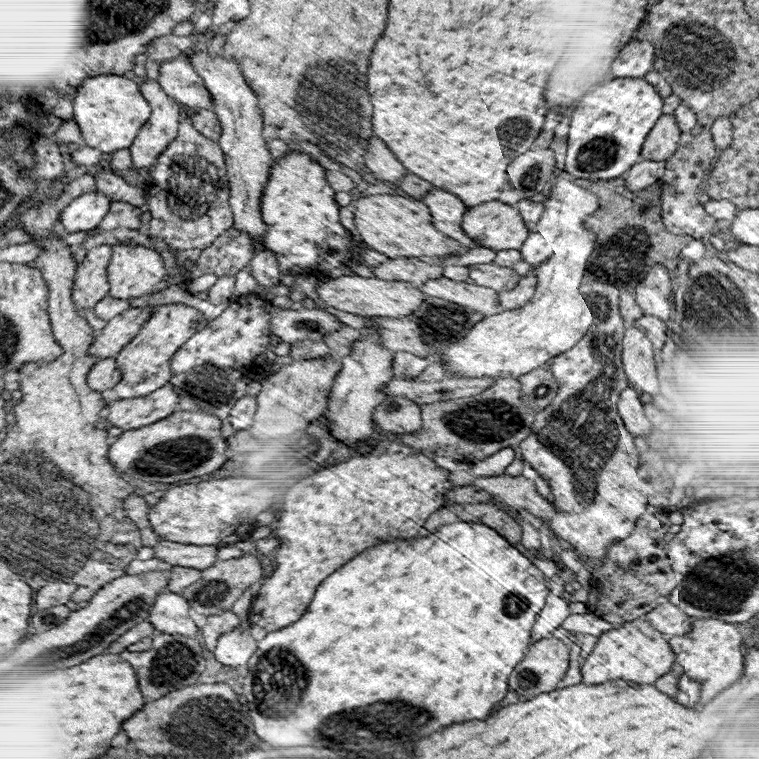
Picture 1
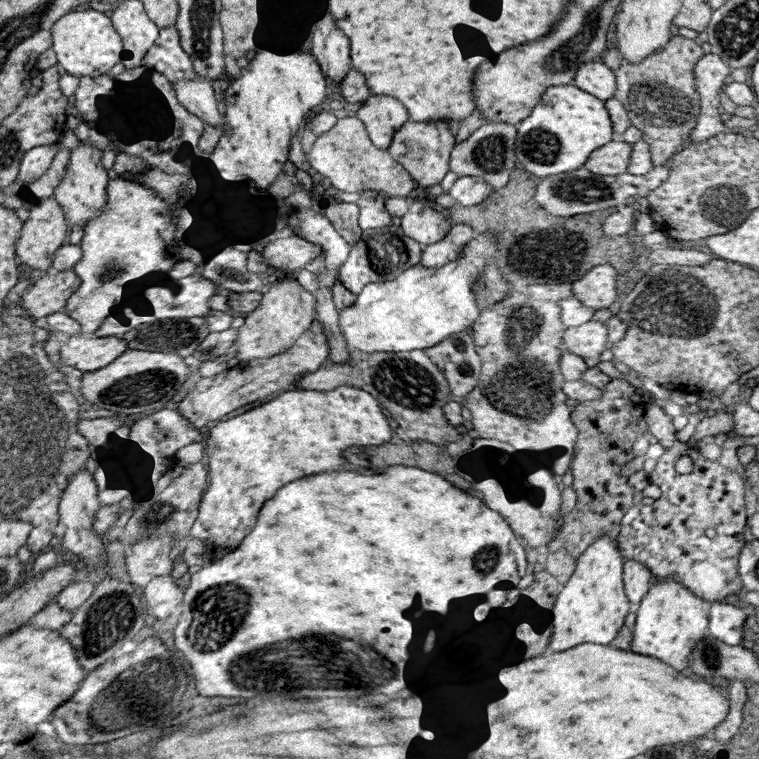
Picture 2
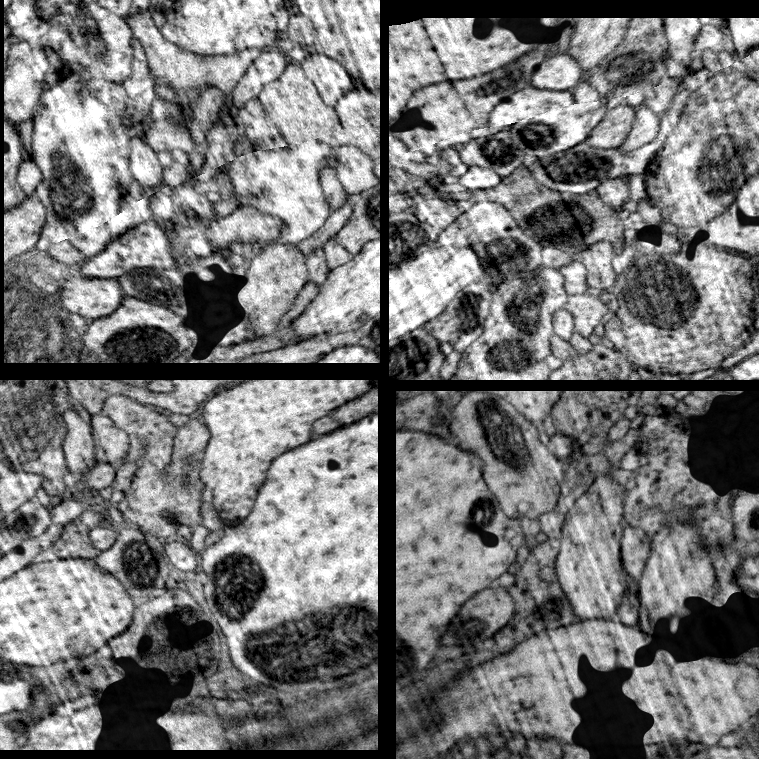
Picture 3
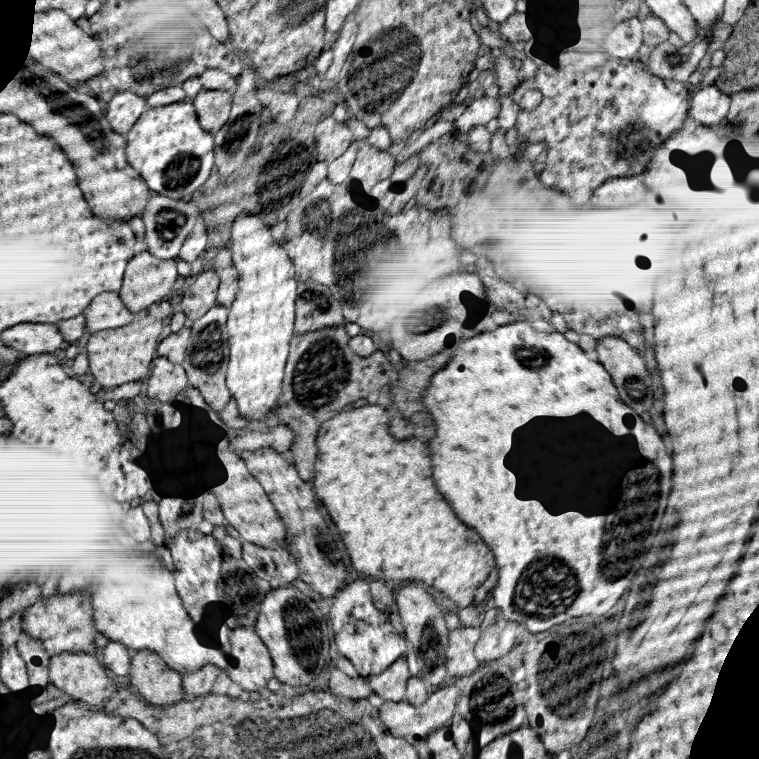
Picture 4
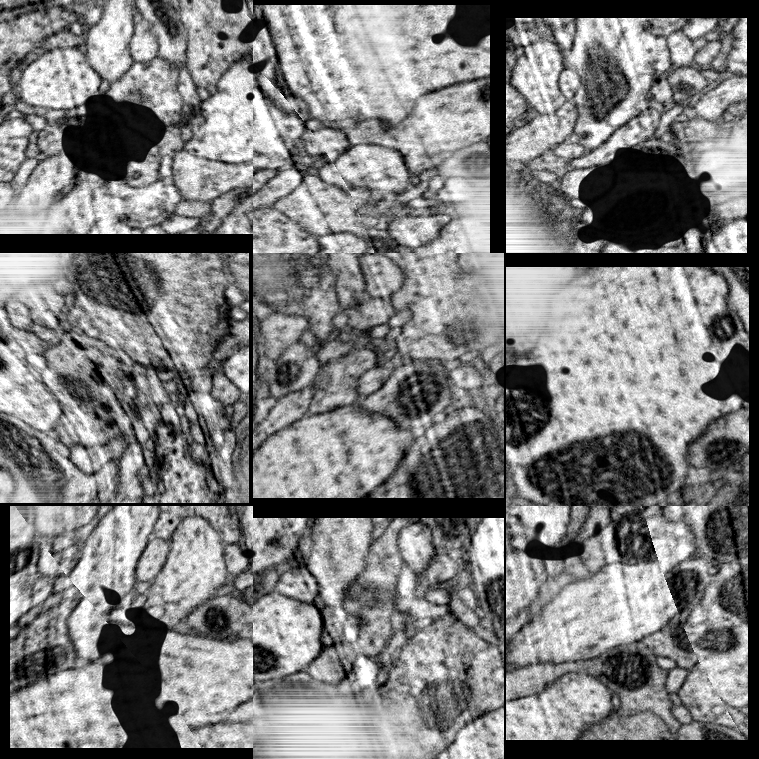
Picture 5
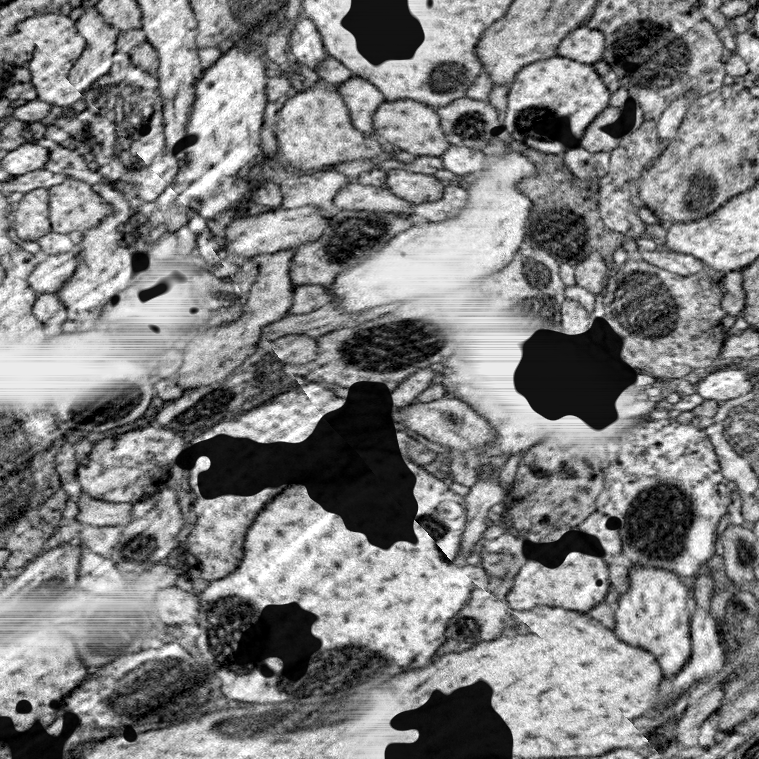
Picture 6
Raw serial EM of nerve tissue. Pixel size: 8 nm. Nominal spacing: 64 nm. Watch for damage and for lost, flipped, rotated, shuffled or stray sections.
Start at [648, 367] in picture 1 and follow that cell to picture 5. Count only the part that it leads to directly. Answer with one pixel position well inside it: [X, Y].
[42, 301]

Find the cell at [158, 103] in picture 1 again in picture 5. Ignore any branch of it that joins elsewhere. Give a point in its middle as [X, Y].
[107, 44]

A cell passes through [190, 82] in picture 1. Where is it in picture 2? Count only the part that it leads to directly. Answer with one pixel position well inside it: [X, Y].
[162, 8]

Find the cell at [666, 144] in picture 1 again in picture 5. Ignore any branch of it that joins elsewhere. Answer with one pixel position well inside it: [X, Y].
[330, 668]

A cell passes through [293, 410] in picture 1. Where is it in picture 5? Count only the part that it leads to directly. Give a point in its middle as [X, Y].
[513, 582]

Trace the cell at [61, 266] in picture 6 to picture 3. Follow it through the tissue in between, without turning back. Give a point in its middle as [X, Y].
[18, 231]

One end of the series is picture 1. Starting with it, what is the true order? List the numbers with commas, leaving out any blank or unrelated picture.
1, 6, 4, 2, 3, 5

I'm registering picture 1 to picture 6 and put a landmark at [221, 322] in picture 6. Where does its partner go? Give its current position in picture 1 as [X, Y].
[296, 354]

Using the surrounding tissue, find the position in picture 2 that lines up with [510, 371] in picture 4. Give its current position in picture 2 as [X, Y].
[464, 546]

